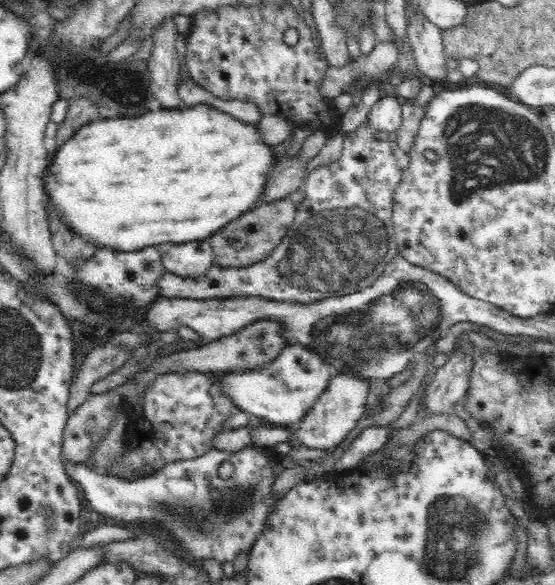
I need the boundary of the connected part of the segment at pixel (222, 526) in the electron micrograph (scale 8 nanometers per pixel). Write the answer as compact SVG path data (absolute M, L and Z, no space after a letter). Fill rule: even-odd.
M252 445L236 453L213 448L205 455L196 456L194 459L166 463L150 477L130 480L92 469L86 464L73 463L67 457L63 457L66 473L70 479L78 481L82 486L89 501L89 509L118 521L142 521L142 523L146 521L155 525L162 523L170 543L179 541L195 559L216 559L222 564L225 561L232 563L240 552L247 554L260 531L266 527L268 511L271 505L280 499L280 496L272 494L272 484L277 476L274 467L279 461L280 458L270 450L254 448ZM226 460L230 461L235 469L229 478L223 479L218 476L218 467Z

